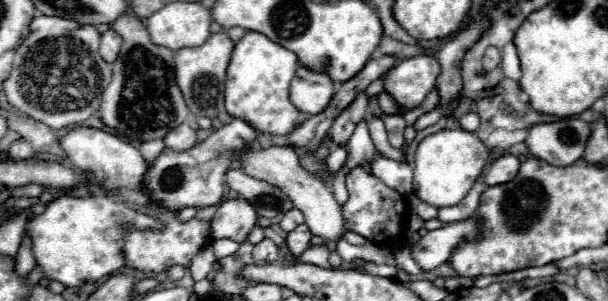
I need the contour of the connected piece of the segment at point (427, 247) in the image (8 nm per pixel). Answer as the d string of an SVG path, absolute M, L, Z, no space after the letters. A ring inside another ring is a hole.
M465 219L459 223L445 225L435 231L427 231L411 245L411 257L423 271L431 271L445 263L459 241L463 239L475 239L479 235L477 221Z

